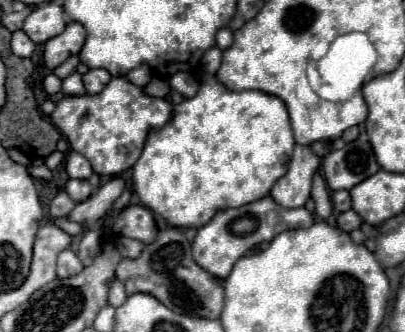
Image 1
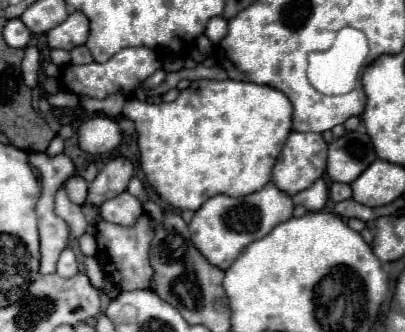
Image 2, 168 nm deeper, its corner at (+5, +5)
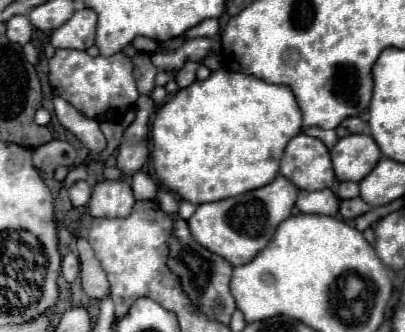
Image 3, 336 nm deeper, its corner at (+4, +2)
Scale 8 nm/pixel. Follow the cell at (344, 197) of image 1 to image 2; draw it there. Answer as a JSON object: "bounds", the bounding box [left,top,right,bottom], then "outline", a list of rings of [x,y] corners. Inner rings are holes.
{"bounds":[330,183,352,203],"outline":[[[332,183],[332,187],[330,187],[330,199],[332,199],[334,203],[344,201],[344,199],[350,199],[350,197],[352,197],[350,185],[344,185],[344,183]]]}

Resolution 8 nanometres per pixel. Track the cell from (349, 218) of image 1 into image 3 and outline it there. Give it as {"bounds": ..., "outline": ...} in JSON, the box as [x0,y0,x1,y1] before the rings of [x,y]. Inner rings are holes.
{"bounds":[339,198,371,220],"outline":[[[351,198],[351,200],[343,200],[341,202],[341,208],[339,208],[339,214],[345,218],[345,220],[353,220],[365,212],[369,212],[371,206],[367,202],[363,202],[361,198]]]}

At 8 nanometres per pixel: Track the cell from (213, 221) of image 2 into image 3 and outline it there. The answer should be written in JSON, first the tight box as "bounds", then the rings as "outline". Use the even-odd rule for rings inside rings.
{"bounds":[187,176,299,266],"outline":[[[277,176],[271,184],[251,190],[239,198],[225,198],[209,204],[199,204],[195,214],[187,220],[189,230],[201,246],[229,260],[233,266],[251,262],[273,238],[277,226],[291,216],[291,208],[297,200],[299,188],[293,186],[285,176]]]}

